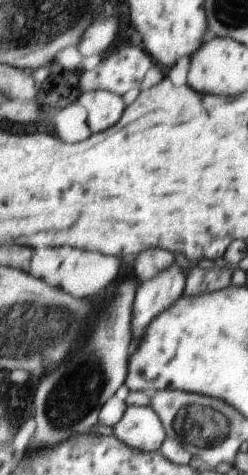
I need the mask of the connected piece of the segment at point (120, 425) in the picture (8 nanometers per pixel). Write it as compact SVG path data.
M129 405L123 418L112 429L120 441L148 452L160 451L168 437L162 420L150 406Z

